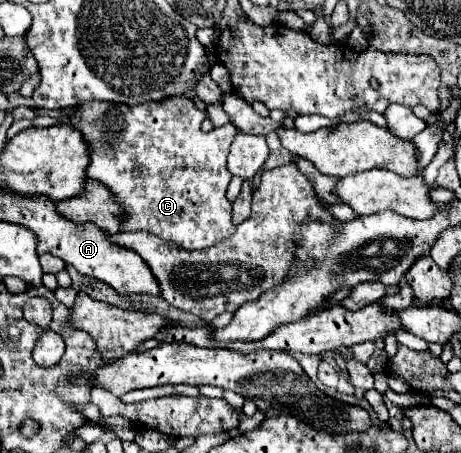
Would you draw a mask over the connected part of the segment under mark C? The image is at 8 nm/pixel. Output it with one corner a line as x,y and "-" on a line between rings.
187,96
143,102
135,106
91,100
83,102
75,114
63,116
65,124
71,124
83,132
85,142
91,148
91,164
87,168
87,176
105,184
117,196
117,202
127,210
123,232
147,230
185,250
209,248
235,232
235,226
231,224
233,208
225,198
225,192
233,178
227,170
227,154
237,128
233,124
227,124
211,130
209,134
203,134
203,120
205,112
199,110

